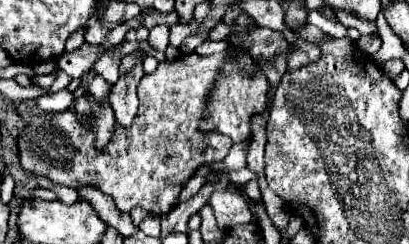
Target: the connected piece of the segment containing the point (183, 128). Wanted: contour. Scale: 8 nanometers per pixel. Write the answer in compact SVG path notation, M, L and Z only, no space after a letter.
M226 48L220 54L200 56L192 52L182 54L182 58L172 62L162 62L154 74L146 74L138 82L140 108L134 126L130 130L116 128L110 146L102 152L94 150L90 130L78 124L74 112L66 110L34 116L18 140L22 168L72 188L96 186L112 196L122 212L140 206L148 214L166 216L176 208L180 192L192 178L194 170L200 164L224 160L232 146L232 138L218 130L200 132L200 122L206 118L208 96L216 86L222 66L228 64L232 56L234 50Z

